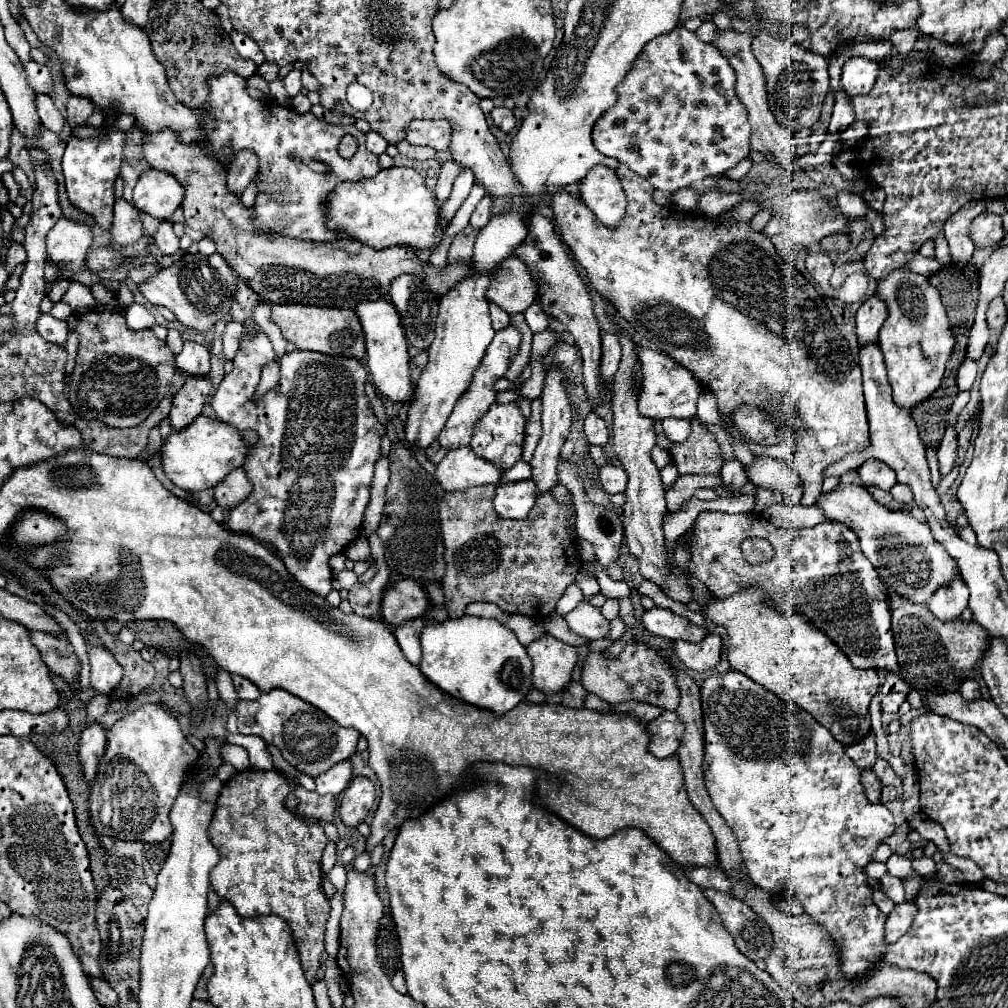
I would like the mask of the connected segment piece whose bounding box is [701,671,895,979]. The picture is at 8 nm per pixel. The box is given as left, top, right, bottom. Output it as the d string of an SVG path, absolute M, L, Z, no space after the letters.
M729 671L725 675L713 675L713 677L705 679L703 687L701 687L701 711L703 711L703 727L705 727L705 731L703 731L703 735L705 735L705 759L703 759L705 787L707 787L707 793L715 805L715 809L719 811L719 815L725 819L725 823L733 829L733 833L737 837L739 851L741 851L749 877L753 879L753 883L757 883L759 887L773 891L773 893L777 893L777 885L783 885L783 883L789 885L793 889L795 897L805 907L805 913L815 917L833 935L833 941L837 943L839 955L841 955L841 971L849 979L863 977L871 963L877 963L883 959L883 953L887 947L887 943L883 939L883 925L885 925L887 917L879 911L879 907L871 899L871 887L867 885L865 867L871 861L871 853L881 845L881 841L887 839L889 835L893 835L893 831L895 831L893 815L889 813L889 809L885 805L881 805L881 803L873 805L865 799L865 793L863 793L863 787L859 781L861 771L853 765L853 761L845 753L845 747L831 735L829 729L821 727L811 715L801 711L797 705L777 699L775 695L771 695L767 689L757 685L743 673Z

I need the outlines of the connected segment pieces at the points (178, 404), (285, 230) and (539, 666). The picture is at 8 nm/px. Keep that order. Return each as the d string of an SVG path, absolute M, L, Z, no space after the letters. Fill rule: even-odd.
M187 379L185 387L173 397L173 407L169 411L169 423L175 431L191 425L203 411L203 405L211 393L209 379Z
M221 73L221 75L213 75L207 79L207 89L209 89L209 97L205 101L205 105L201 105L201 115L199 121L213 117L213 131L207 135L209 145L213 147L215 157L221 163L229 163L227 157L223 155L223 147L229 147L233 151L233 155L241 149L251 149L257 155L259 161L259 181L257 181L257 205L253 205L253 213L255 213L255 227L263 233L277 233L277 235L289 235L295 239L305 239L305 241L313 241L313 243L329 243L335 241L339 237L339 233L335 229L327 229L327 219L325 219L325 203L329 201L329 195L335 191L337 185L351 181L363 181L369 177L375 177L381 171L379 165L379 157L375 153L371 153L365 147L365 133L361 133L355 125L349 127L341 127L341 125L331 125L325 123L321 119L317 119L313 113L297 113L293 107L287 105L277 105L275 101L267 99L253 99L247 93L247 87L243 83L243 79L237 73ZM343 135L353 135L357 139L357 153L351 159L343 159L337 153L337 145L341 141ZM313 163L321 163L323 165L323 173L313 171Z
M543 635L527 647L533 661L533 687L545 695L559 693L571 681L577 649L551 637Z

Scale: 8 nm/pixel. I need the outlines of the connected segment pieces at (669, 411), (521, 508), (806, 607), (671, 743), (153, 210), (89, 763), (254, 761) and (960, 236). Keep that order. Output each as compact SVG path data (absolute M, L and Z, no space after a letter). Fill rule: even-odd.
M639 351L639 361L645 377L643 389L639 395L639 405L637 405L639 413L653 421L661 421L667 417L693 419L697 413L697 397L701 393L701 387L695 381L693 373L675 365L673 359L669 359L669 355L657 353L657 351Z
M515 481L515 483L503 483L495 489L493 507L499 517L503 519L521 519L523 515L529 515L533 503L537 499L537 489L529 481Z
M699 513L695 521L695 535L691 539L693 551L689 561L689 575L699 579L713 597L725 599L733 595L735 591L759 587L765 591L765 603L773 603L771 607L777 607L781 615L803 615L809 619L811 625L815 625L819 631L823 631L853 663L857 669L883 669L885 673L893 671L901 677L897 655L895 655L895 643L893 643L893 631L891 631L891 611L887 605L887 595L881 579L877 577L877 571L861 555L857 537L837 521L823 521L811 529L787 529L773 525L769 519L761 517L759 513L745 513L745 515L729 515L729 513ZM747 537L763 537L767 539L773 549L775 557L761 565L751 565L741 555L741 541Z
M661 713L653 723L647 725L649 731L649 753L657 759L665 759L669 755L675 755L683 727L677 723L677 713Z
M157 169L143 171L133 189L135 207L159 221L171 219L183 199L185 187L175 179L175 175Z
M97 723L89 725L83 733L81 733L81 741L79 741L79 761L83 765L83 775L85 781L91 785L97 773L97 765L105 753L105 729Z
M235 733L235 735L227 735L227 743L233 743L233 745L241 745L247 749L249 753L249 761L251 761L251 769L261 769L261 771L271 771L273 769L273 761L271 761L271 755L267 751L267 743L263 739L257 739L257 737L251 737L251 735L241 735L241 733Z
M969 201L969 203L965 203L965 207L961 207L961 211L957 211L945 223L945 239L949 243L949 251L951 251L951 257L955 263L971 259L975 245L969 237L969 225L983 211L985 211L983 201Z

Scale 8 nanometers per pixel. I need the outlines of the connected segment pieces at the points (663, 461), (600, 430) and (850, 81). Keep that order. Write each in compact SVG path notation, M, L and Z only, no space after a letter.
M653 447L651 449L651 459L653 459L653 463L657 465L657 469L661 469L661 467L665 467L669 461L671 461L671 455L669 455L669 451L665 451L665 449L661 449L661 447Z
M589 413L585 419L585 435L591 445L605 447L609 441L609 429L607 429L605 421L601 417L597 417L595 413Z
M853 57L845 63L841 73L841 87L847 95L865 95L873 89L879 75L879 63L865 59L865 57Z

